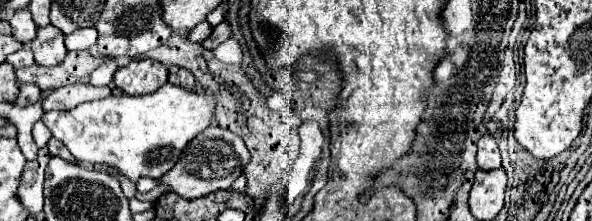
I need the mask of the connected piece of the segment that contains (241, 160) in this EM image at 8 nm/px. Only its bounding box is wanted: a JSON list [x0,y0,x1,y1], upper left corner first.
[160,126,250,200]

